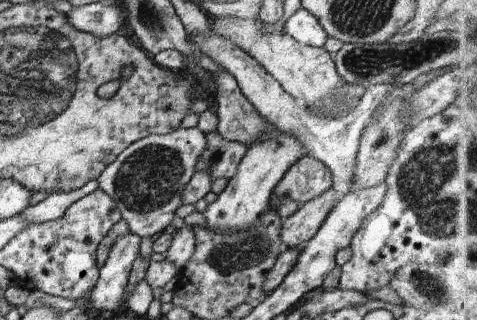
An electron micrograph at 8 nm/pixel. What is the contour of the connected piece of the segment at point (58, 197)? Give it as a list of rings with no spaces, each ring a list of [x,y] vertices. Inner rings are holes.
[[[90,180],[79,190],[56,192],[34,206],[29,205],[20,215],[32,224],[58,219],[75,201],[96,188],[98,188],[97,180]]]

